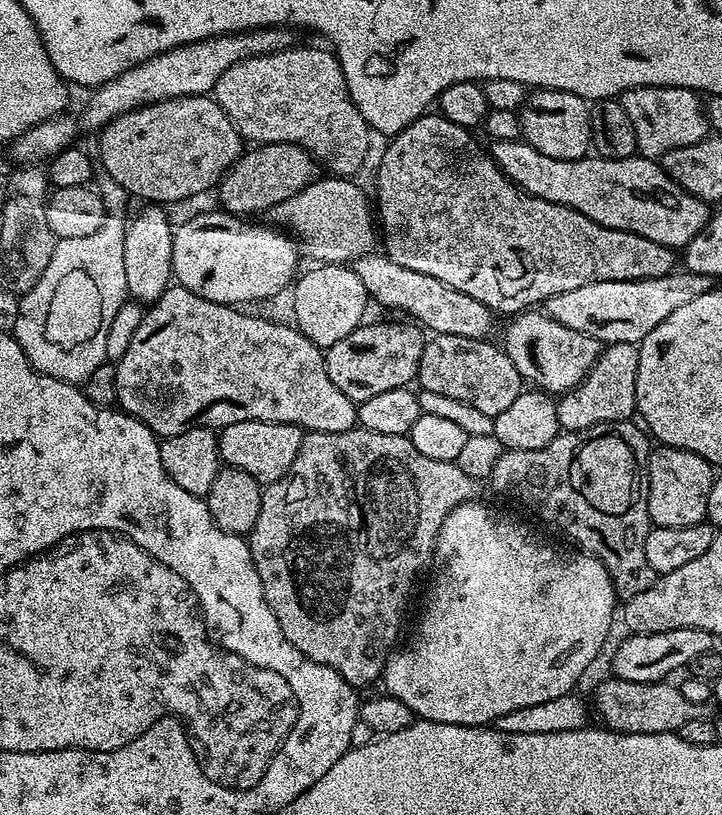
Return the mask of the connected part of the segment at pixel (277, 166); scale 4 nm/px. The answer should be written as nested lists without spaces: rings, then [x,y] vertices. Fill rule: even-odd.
[[[261,144],[247,149],[225,172],[218,185],[219,207],[241,218],[251,212],[267,213],[274,206],[286,202],[294,194],[306,190],[321,179],[322,168],[316,159],[297,144]]]

